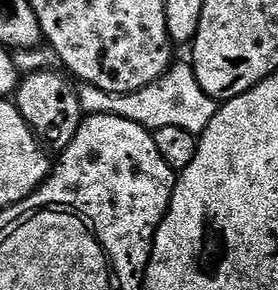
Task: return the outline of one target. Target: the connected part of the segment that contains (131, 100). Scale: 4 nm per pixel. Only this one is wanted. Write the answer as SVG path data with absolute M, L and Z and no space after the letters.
M180 63L173 64L172 68L168 70L167 73L163 73L162 76L159 77L154 83L150 83L146 87L142 87L138 91L134 91L133 93L125 93L125 94L115 94L112 96L111 94L104 93L99 89L96 89L93 85L84 85L79 88L80 95L80 107L83 112L94 114L94 113L114 113L118 116L126 119L130 119L134 123L138 123L142 126L143 129L149 131L155 131L161 129L162 127L182 127L182 131L190 131L191 133L195 133L197 135L204 133L206 131L206 127L210 127L210 119L214 119L214 115L216 114L216 110L218 108L217 101L214 100L210 95L206 95L206 91L202 91L202 87L198 83L198 79L196 78L196 72L192 69L191 64L184 63L184 65L180 65Z

